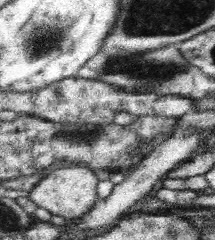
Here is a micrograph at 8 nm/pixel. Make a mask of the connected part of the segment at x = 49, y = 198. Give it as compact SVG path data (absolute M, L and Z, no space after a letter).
M89 166L59 168L41 179L28 196L37 207L45 208L49 213L62 216L73 223L86 215L100 200L97 184L99 178Z

